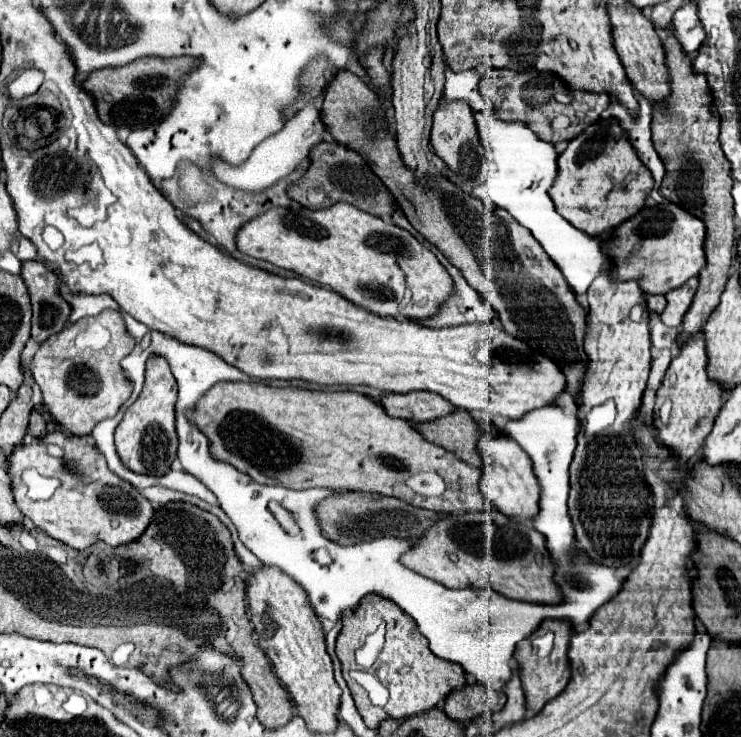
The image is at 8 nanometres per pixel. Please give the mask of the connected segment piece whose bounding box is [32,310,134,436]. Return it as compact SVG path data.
M104 310L100 316L94 318L94 322L108 326L114 344L112 348L104 348L104 350L94 350L94 348L78 350L74 346L68 348L66 330L62 330L60 334L50 336L38 348L32 360L32 376L42 390L46 408L60 422L64 432L74 436L90 434L100 420L112 418L132 394L132 384L124 380L124 370L120 368L120 360L132 352L134 340L126 334L120 312Z

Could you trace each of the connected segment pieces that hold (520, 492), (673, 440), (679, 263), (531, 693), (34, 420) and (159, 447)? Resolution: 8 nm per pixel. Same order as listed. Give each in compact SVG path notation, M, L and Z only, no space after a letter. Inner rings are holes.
M492 434L480 440L480 452L484 458L484 476L480 484L486 498L486 510L500 510L506 516L522 516L528 520L536 518L536 512L540 512L540 482L532 472L528 454L510 436L492 438Z
M698 332L696 336L690 336L686 340L686 344L680 350L680 356L672 360L672 364L666 370L666 376L662 380L662 386L658 390L656 396L656 428L658 428L658 440L662 444L668 444L682 462L688 462L692 458L696 458L702 450L702 444L708 436L708 432L712 430L712 424L724 404L724 386L720 382L714 382L708 378L708 354L706 354L706 340L704 334ZM662 402L670 402L672 410L670 410L670 418L666 424L662 424L662 420L658 420L658 410L662 406Z
M662 202L640 210L614 228L614 236L604 244L604 252L612 258L618 280L636 278L646 294L666 294L680 288L688 278L698 276L706 266L704 240L706 228L700 218L672 202Z
M544 620L540 624L540 630L550 630L558 636L554 636L554 650L550 652L550 656L546 658L540 658L536 656L530 640L522 640L518 646L516 646L516 652L514 652L514 658L518 660L518 666L520 666L520 680L522 680L522 688L524 688L524 696L526 696L526 710L530 714L538 714L544 704L548 700L552 700L554 696L558 696L564 686L568 684L570 680L570 668L568 668L568 644L570 644L570 624L566 620Z
M32 410L28 430L30 430L30 434L36 436L36 438L40 438L40 436L46 434L46 422L44 422L44 418L42 418L42 414L40 414L38 410Z
M152 356L146 368L146 380L136 402L124 412L122 422L116 428L116 450L122 462L140 474L164 474L170 470L170 464L178 452L178 436L176 436L176 378L168 368L168 360L162 356Z

